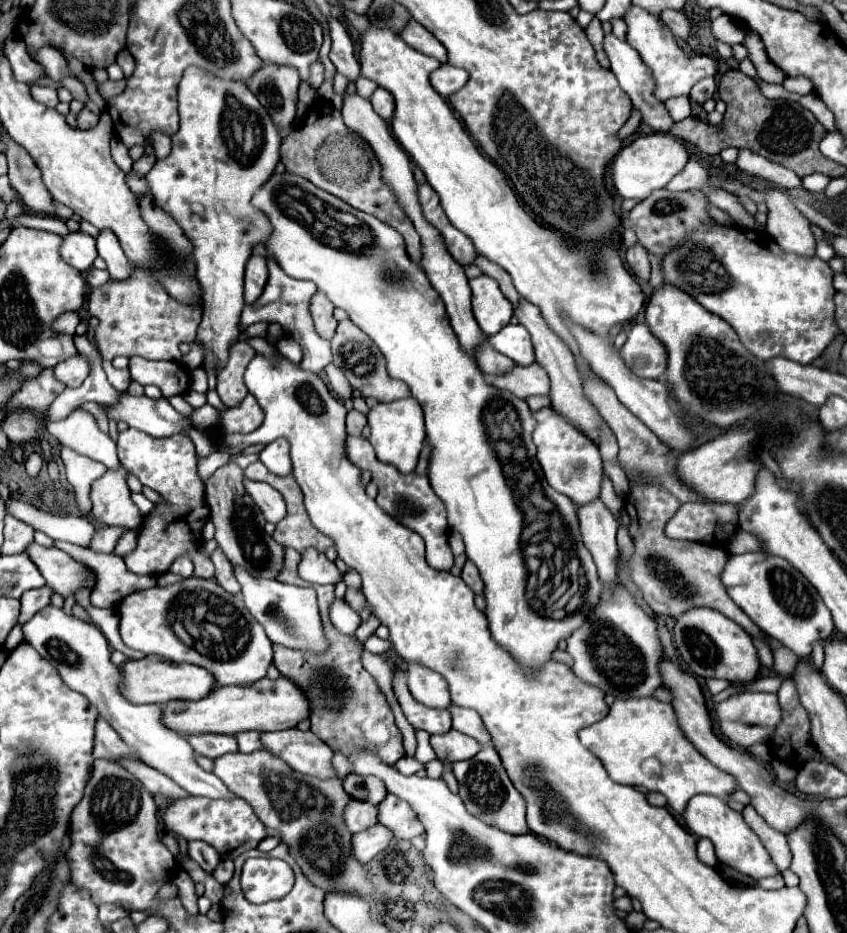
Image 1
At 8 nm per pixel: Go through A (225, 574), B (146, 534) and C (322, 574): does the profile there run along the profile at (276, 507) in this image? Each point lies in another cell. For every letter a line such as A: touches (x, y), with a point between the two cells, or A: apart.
A: apart
B: apart
C: apart

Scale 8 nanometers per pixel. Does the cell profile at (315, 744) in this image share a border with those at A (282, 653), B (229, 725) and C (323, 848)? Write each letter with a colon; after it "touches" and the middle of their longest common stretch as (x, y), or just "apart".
A: touches (322, 741)
B: touches (277, 730)
C: touches (295, 769)

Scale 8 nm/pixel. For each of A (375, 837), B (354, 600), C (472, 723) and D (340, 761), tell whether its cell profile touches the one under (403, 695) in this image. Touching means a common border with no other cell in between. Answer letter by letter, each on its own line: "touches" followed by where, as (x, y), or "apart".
A: apart
B: apart
C: touches (450, 717)
D: apart

